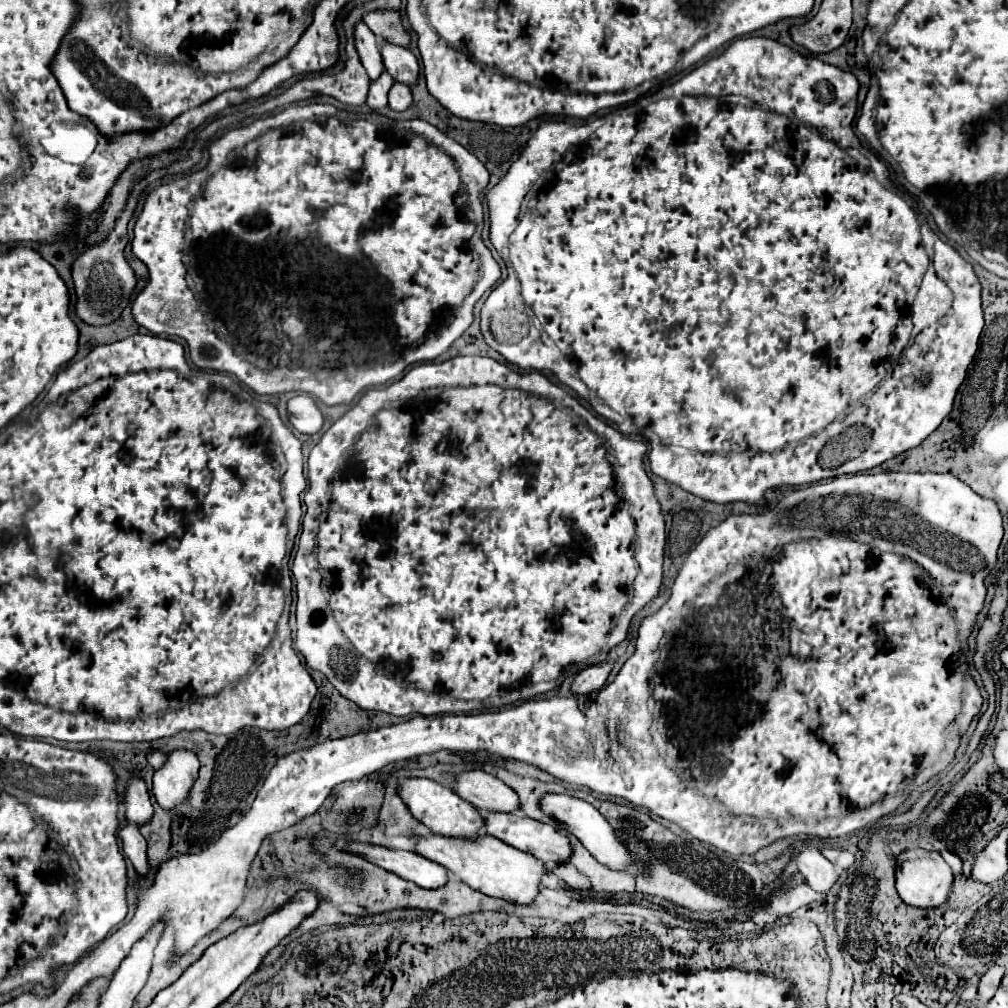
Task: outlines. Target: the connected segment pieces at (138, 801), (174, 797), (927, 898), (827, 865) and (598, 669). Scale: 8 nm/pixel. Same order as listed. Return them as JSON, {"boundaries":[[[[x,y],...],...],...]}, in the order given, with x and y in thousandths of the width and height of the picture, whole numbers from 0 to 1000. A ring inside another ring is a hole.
{"boundaries":[[[[131,771],[125,783],[125,811],[133,818],[145,818],[153,811],[153,801],[149,797],[145,779],[139,771]]],[[[177,743],[177,745],[171,745],[167,749],[167,755],[161,763],[157,763],[153,767],[153,791],[155,791],[155,797],[163,803],[163,805],[171,805],[177,797],[185,795],[185,791],[188,789],[188,783],[192,779],[192,775],[196,773],[196,753],[192,751],[190,745],[183,745],[183,743]]],[[[901,842],[891,850],[891,856],[893,860],[889,864],[889,882],[899,898],[911,902],[927,902],[940,892],[946,866],[933,846],[917,844],[917,842]]],[[[800,840],[790,850],[790,856],[794,866],[800,870],[800,876],[810,886],[821,886],[823,880],[831,874],[829,860],[810,840]]],[[[605,658],[587,660],[587,662],[577,664],[577,666],[571,670],[569,678],[567,678],[567,688],[585,693],[585,691],[591,689],[591,686],[595,686],[597,680],[601,678],[601,672],[603,672],[605,664],[607,664]]]]}

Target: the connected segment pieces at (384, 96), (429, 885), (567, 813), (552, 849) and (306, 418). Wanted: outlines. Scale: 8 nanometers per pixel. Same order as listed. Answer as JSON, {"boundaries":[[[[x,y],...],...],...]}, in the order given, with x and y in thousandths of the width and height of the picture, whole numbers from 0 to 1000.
{"boundaries":[[[[383,70],[373,80],[369,80],[367,92],[365,92],[365,100],[363,100],[367,108],[375,110],[375,108],[385,104],[385,90],[387,90],[389,82],[391,82],[391,78]]],[[[347,836],[345,844],[359,848],[371,858],[377,858],[379,862],[385,862],[403,874],[419,878],[421,882],[437,882],[444,874],[442,860],[411,844],[391,844],[391,842],[381,842],[381,840],[363,838],[363,836]]],[[[540,789],[538,791],[538,805],[546,811],[550,811],[563,826],[571,828],[575,832],[575,836],[587,846],[589,852],[593,852],[593,856],[601,858],[603,862],[609,864],[623,864],[625,858],[629,856],[625,846],[621,846],[621,840],[617,838],[617,834],[613,834],[613,830],[609,830],[609,822],[607,818],[581,795],[567,791],[567,789]]],[[[484,807],[482,809],[482,826],[500,834],[502,838],[508,838],[512,842],[518,842],[530,848],[532,852],[540,856],[560,856],[562,852],[565,852],[565,846],[567,846],[565,832],[562,828],[558,828],[548,818],[524,813],[518,807]]],[[[296,392],[296,394],[288,396],[286,414],[288,414],[288,420],[292,422],[292,426],[296,426],[298,430],[306,430],[306,432],[315,430],[321,422],[321,414],[308,392]]]]}

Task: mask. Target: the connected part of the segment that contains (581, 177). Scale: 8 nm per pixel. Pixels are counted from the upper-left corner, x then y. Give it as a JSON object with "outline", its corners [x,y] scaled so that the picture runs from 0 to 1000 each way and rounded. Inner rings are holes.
{"outline":[[[736,37],[736,39],[730,39],[730,41],[726,41],[726,43],[724,43],[724,45],[722,45],[722,47],[720,47],[720,49],[718,49],[718,53],[714,53],[714,55],[710,55],[710,57],[706,57],[706,59],[704,59],[704,61],[700,61],[700,63],[696,63],[696,64],[692,64],[692,66],[690,66],[690,68],[688,68],[688,70],[685,70],[685,72],[683,72],[683,74],[681,74],[681,76],[677,76],[677,78],[675,78],[675,79],[674,79],[674,80],[673,80],[673,81],[671,81],[671,82],[669,82],[669,83],[667,83],[667,84],[663,84],[663,85],[659,85],[659,86],[657,86],[657,87],[655,87],[655,88],[653,88],[653,89],[652,89],[652,90],[651,90],[651,91],[649,91],[649,92],[648,92],[648,93],[647,93],[647,92],[645,92],[645,93],[642,93],[642,94],[640,94],[640,95],[638,95],[638,96],[637,96],[637,97],[635,97],[635,98],[634,98],[634,99],[633,99],[633,104],[621,104],[621,106],[615,106],[615,108],[609,108],[609,110],[607,110],[607,112],[603,112],[603,114],[601,114],[601,115],[598,115],[598,116],[594,116],[594,117],[590,117],[590,118],[589,118],[589,119],[587,119],[587,120],[586,120],[586,121],[585,121],[585,122],[584,122],[584,121],[581,121],[581,122],[579,122],[579,123],[578,123],[578,124],[576,124],[576,123],[573,123],[573,124],[569,124],[569,122],[563,122],[563,120],[552,120],[552,119],[546,119],[546,118],[544,118],[544,119],[541,119],[541,120],[538,120],[538,122],[536,122],[536,126],[534,126],[534,128],[532,128],[532,130],[530,130],[530,134],[528,134],[528,136],[526,136],[526,140],[524,140],[524,144],[522,144],[522,146],[520,146],[520,148],[518,148],[518,152],[516,152],[516,156],[514,156],[514,160],[510,160],[510,162],[509,162],[509,163],[508,163],[508,164],[506,164],[506,168],[504,168],[504,172],[502,172],[502,174],[500,174],[500,176],[498,176],[498,180],[494,180],[494,182],[492,182],[492,184],[490,184],[490,186],[488,186],[488,188],[486,188],[486,189],[484,189],[484,191],[482,191],[482,193],[480,193],[480,197],[482,197],[482,201],[484,201],[484,209],[486,209],[486,241],[488,241],[488,243],[490,243],[490,245],[492,245],[492,249],[494,249],[494,253],[496,253],[496,255],[498,255],[498,257],[500,257],[500,259],[501,259],[501,261],[502,261],[502,264],[503,264],[503,268],[504,268],[504,275],[503,275],[503,277],[502,277],[502,278],[500,278],[500,279],[499,279],[499,280],[498,280],[498,281],[497,281],[497,282],[495,282],[495,283],[494,283],[494,284],[493,284],[493,285],[492,285],[492,286],[490,286],[490,287],[489,287],[489,289],[488,289],[488,290],[487,290],[487,291],[486,291],[486,293],[484,293],[484,297],[482,297],[482,299],[480,299],[480,305],[478,305],[478,311],[476,311],[476,326],[478,326],[478,332],[479,332],[479,334],[480,334],[480,338],[481,338],[481,339],[482,339],[482,340],[484,340],[484,342],[486,342],[486,344],[488,344],[488,346],[490,346],[490,348],[493,348],[493,349],[494,349],[494,350],[496,350],[496,352],[498,352],[498,354],[500,354],[500,356],[502,356],[502,358],[506,358],[506,360],[510,360],[510,362],[514,362],[514,364],[516,364],[516,366],[522,366],[522,368],[546,368],[546,370],[550,370],[550,372],[552,372],[552,374],[554,374],[554,376],[556,376],[556,379],[557,379],[557,380],[558,380],[558,381],[559,381],[559,382],[561,382],[561,383],[563,383],[563,384],[564,384],[564,385],[565,385],[565,386],[567,386],[567,387],[568,387],[568,389],[569,389],[569,390],[570,390],[570,391],[571,391],[571,390],[573,390],[573,392],[575,392],[575,394],[577,394],[577,396],[581,396],[581,398],[583,398],[583,400],[585,400],[585,402],[587,402],[587,404],[589,404],[589,408],[591,408],[591,410],[593,410],[593,412],[597,412],[597,414],[599,414],[599,416],[605,416],[605,418],[607,418],[607,420],[609,420],[609,421],[610,421],[610,422],[613,422],[613,427],[614,427],[614,428],[617,428],[617,430],[631,430],[631,432],[633,432],[633,430],[635,430],[635,429],[637,429],[637,428],[639,428],[639,427],[640,427],[640,426],[641,426],[641,424],[647,424],[647,426],[649,426],[649,430],[653,430],[653,432],[649,432],[649,430],[647,430],[647,428],[645,428],[645,426],[641,426],[641,430],[635,430],[635,434],[641,434],[641,436],[643,436],[643,438],[645,438],[645,443],[647,443],[647,447],[645,447],[645,461],[647,461],[647,469],[649,469],[649,471],[653,471],[653,473],[657,473],[657,475],[661,475],[661,477],[663,477],[663,479],[671,479],[671,481],[675,481],[675,483],[677,483],[677,485],[679,485],[679,487],[683,487],[683,489],[687,489],[687,491],[690,491],[690,493],[696,493],[696,495],[700,495],[700,497],[706,497],[706,499],[716,499],[716,501],[718,501],[718,499],[728,499],[728,497],[738,497],[738,499],[744,499],[744,501],[752,501],[752,503],[756,503],[756,501],[760,501],[760,487],[762,487],[762,485],[772,485],[772,483],[778,483],[778,481],[786,481],[786,483],[790,483],[790,481],[804,481],[804,479],[810,479],[810,477],[813,477],[813,475],[823,475],[823,473],[831,473],[831,471],[839,471],[839,469],[851,469],[851,467],[861,467],[861,465],[867,465],[867,463],[871,463],[871,461],[875,461],[875,459],[877,459],[877,457],[881,457],[881,455],[885,455],[885,453],[891,453],[891,451],[893,451],[893,449],[897,449],[897,447],[901,447],[901,445],[905,445],[905,443],[911,443],[911,441],[913,441],[913,439],[915,439],[915,438],[917,438],[917,436],[919,436],[919,434],[921,434],[921,432],[923,432],[923,430],[925,430],[925,428],[927,428],[927,426],[929,426],[929,424],[931,424],[931,422],[933,422],[933,420],[935,420],[935,416],[937,416],[937,414],[938,414],[938,412],[940,412],[940,410],[942,410],[942,408],[944,408],[944,406],[945,406],[945,400],[946,400],[946,395],[947,395],[947,394],[948,394],[948,391],[949,391],[949,389],[950,389],[950,386],[951,386],[951,384],[952,384],[952,382],[953,382],[953,381],[954,381],[954,380],[955,380],[955,378],[956,378],[956,376],[957,376],[957,374],[958,374],[958,372],[959,372],[959,369],[960,369],[960,366],[961,366],[961,365],[962,365],[962,363],[963,363],[963,362],[964,362],[964,360],[965,360],[965,358],[966,358],[966,356],[967,356],[967,353],[968,353],[968,349],[969,349],[969,348],[970,348],[970,345],[971,345],[971,336],[972,336],[972,331],[973,331],[973,329],[974,329],[974,327],[975,327],[975,324],[976,324],[976,322],[977,322],[977,319],[976,319],[976,313],[975,313],[975,308],[974,308],[974,301],[973,301],[973,283],[972,283],[972,279],[970,279],[970,275],[968,275],[968,271],[966,271],[966,267],[964,267],[964,263],[962,263],[962,261],[960,261],[960,259],[956,259],[956,257],[954,257],[954,255],[952,255],[952,251],[950,251],[950,249],[948,249],[948,247],[944,247],[944,245],[942,245],[942,243],[940,243],[940,241],[937,241],[937,239],[933,239],[933,237],[931,237],[931,239],[929,239],[929,243],[927,243],[927,247],[929,247],[929,255],[927,255],[927,256],[926,256],[926,257],[925,257],[925,260],[924,260],[924,257],[923,257],[923,255],[922,255],[922,254],[921,254],[921,251],[919,251],[919,248],[924,248],[924,247],[926,247],[926,244],[920,244],[920,243],[918,243],[918,242],[917,242],[917,240],[916,240],[916,239],[915,239],[915,233],[913,233],[913,232],[914,232],[914,227],[917,227],[917,222],[921,222],[921,221],[920,221],[920,219],[919,219],[919,217],[918,217],[918,214],[917,214],[917,213],[916,213],[916,212],[915,212],[915,211],[914,211],[914,210],[913,210],[913,209],[912,209],[912,207],[911,207],[911,204],[910,204],[910,202],[909,202],[909,200],[908,200],[908,199],[907,199],[907,198],[906,198],[906,197],[905,197],[905,196],[904,196],[904,195],[903,195],[903,193],[901,193],[901,192],[900,192],[900,191],[898,191],[898,190],[895,190],[895,189],[893,189],[893,188],[892,188],[892,188],[890,188],[890,187],[889,187],[889,186],[888,186],[888,184],[887,184],[887,183],[886,183],[886,181],[885,181],[885,180],[884,180],[884,179],[882,179],[882,174],[883,174],[883,172],[882,172],[882,169],[881,169],[881,167],[880,167],[880,165],[879,165],[879,164],[878,164],[878,163],[877,163],[877,162],[876,162],[876,161],[875,161],[875,160],[873,160],[873,159],[872,159],[872,158],[870,158],[870,157],[869,157],[869,154],[868,154],[868,153],[867,153],[867,152],[865,152],[865,151],[863,151],[863,148],[862,148],[862,147],[860,147],[860,146],[856,146],[856,145],[855,145],[855,144],[853,144],[853,140],[851,140],[851,136],[849,136],[849,134],[847,134],[847,130],[845,130],[845,120],[847,120],[847,114],[849,114],[849,104],[851,104],[851,88],[853,88],[853,82],[851,82],[851,78],[849,78],[849,76],[847,76],[847,74],[845,74],[845,72],[841,72],[841,70],[835,70],[835,68],[831,68],[831,66],[827,66],[827,64],[821,64],[821,63],[817,63],[817,61],[813,61],[813,59],[812,59],[812,57],[808,57],[808,55],[796,55],[796,53],[792,53],[792,51],[788,51],[788,49],[784,49],[784,47],[780,47],[780,45],[776,45],[776,43],[772,43],[772,41],[768,41],[768,39],[764,39],[764,37]],[[645,156],[649,156],[649,164],[653,164],[653,168],[645,168]],[[923,267],[925,267],[925,269],[927,269],[927,273],[929,273],[929,275],[933,275],[933,277],[935,277],[935,279],[937,279],[937,281],[938,281],[938,285],[940,285],[940,287],[942,287],[942,288],[943,288],[943,289],[944,289],[944,291],[946,291],[946,297],[945,297],[945,298],[944,298],[944,304],[943,304],[943,305],[942,305],[942,307],[941,307],[941,308],[940,308],[940,309],[939,309],[939,311],[938,311],[938,314],[935,314],[935,316],[933,316],[933,318],[931,318],[931,320],[925,320],[925,322],[921,322],[921,324],[923,324],[923,326],[918,326],[918,325],[920,325],[920,324],[917,324],[917,326],[913,326],[913,328],[909,328],[909,322],[907,322],[907,318],[905,318],[905,305],[907,305],[907,299],[909,299],[909,295],[911,295],[911,291],[915,291],[915,281],[917,281],[917,279],[919,279],[919,273],[921,273],[921,269],[923,269]],[[861,388],[863,388],[863,390],[865,390],[865,392],[863,392],[863,394],[859,394],[859,396],[853,396],[853,394],[855,394],[855,392],[859,392],[859,390],[861,390]],[[827,436],[829,436],[829,438],[831,438],[831,439],[829,439],[829,447],[831,447],[831,451],[835,451],[835,455],[833,455],[833,461],[829,461],[829,463],[825,463],[825,465],[823,465],[823,463],[815,463],[815,461],[813,461],[813,459],[812,459],[812,455],[813,455],[813,449],[817,449],[817,447],[815,447],[815,445],[819,445],[819,443],[821,443],[821,441],[825,441],[825,438],[827,438]]]}

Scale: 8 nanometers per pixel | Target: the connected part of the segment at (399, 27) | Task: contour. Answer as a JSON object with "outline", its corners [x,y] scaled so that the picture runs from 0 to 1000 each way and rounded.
{"outline":[[[369,11],[361,15],[361,23],[373,33],[375,39],[397,45],[397,47],[407,47],[407,31],[399,25],[397,15],[391,11]]]}

